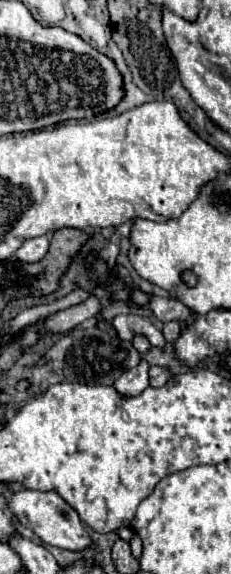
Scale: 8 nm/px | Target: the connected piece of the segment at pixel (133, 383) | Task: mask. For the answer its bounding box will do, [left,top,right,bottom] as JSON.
[114,360,148,396]

